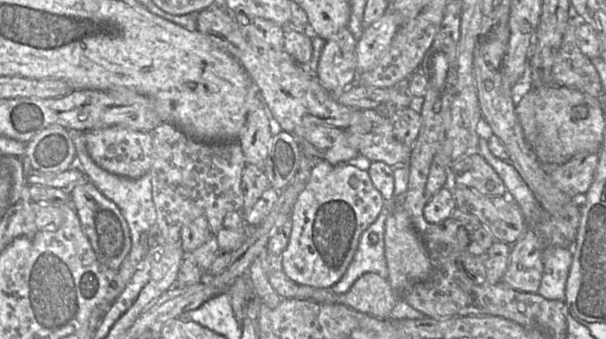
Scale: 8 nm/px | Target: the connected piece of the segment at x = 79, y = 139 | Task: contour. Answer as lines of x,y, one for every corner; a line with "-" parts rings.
80,131
74,132
77,153
73,168
82,171
86,178
91,181
104,196
119,207
128,223
132,244
140,244
140,241
144,241
144,238
156,228
157,213
152,197
152,180
150,174
148,173
138,179
129,179
102,169
90,157
83,133
84,132

